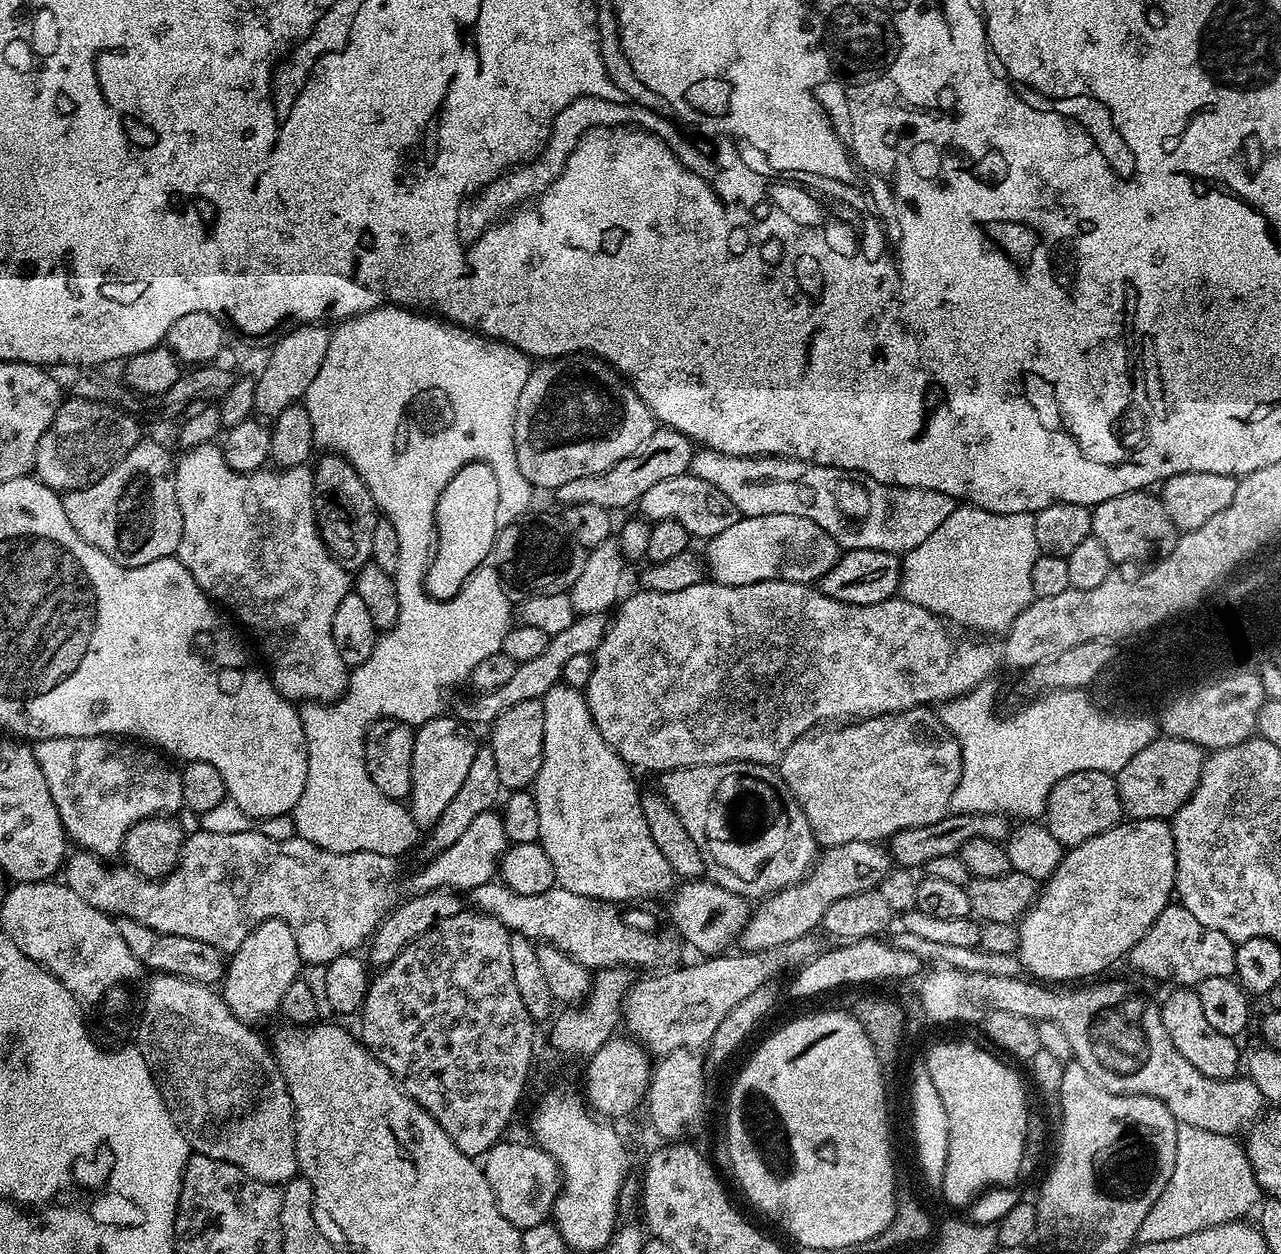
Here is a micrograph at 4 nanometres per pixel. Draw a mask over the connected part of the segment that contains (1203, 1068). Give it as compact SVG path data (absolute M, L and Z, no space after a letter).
M1176 986L1171 990L1173 992L1164 1001L1159 1001L1158 1007L1162 1026L1166 1026L1166 1034L1170 1034L1170 1042L1174 1042L1174 1050L1178 1050L1178 1054L1182 1054L1182 1058L1186 1058L1186 1062L1190 1062L1190 1066L1194 1066L1194 1070L1206 1074L1206 1078L1232 1079L1238 1072L1236 1063L1239 1060L1241 1063L1242 1060L1242 1052L1240 1056L1239 1050L1236 1049L1237 1041L1226 1034L1218 1034L1218 1030L1214 1030L1214 1026L1210 1026L1210 1022L1202 1011L1202 1002L1198 1002L1198 994L1195 990L1188 986Z

